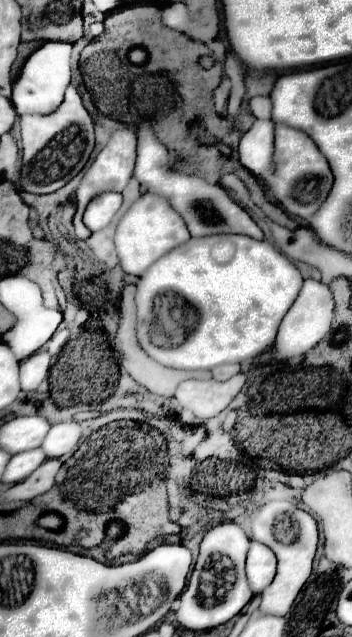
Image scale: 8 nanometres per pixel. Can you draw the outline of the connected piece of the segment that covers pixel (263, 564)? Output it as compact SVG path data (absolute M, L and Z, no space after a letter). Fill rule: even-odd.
M253 540L247 554L247 580L253 594L261 594L263 588L269 586L269 582L275 576L275 568L277 568L275 554L265 544Z

